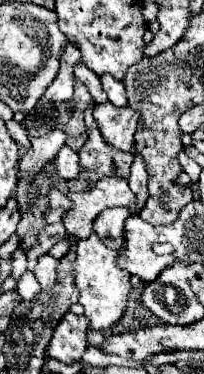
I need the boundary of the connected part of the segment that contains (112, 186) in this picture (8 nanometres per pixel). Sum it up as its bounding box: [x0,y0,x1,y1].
[64,177,136,239]

